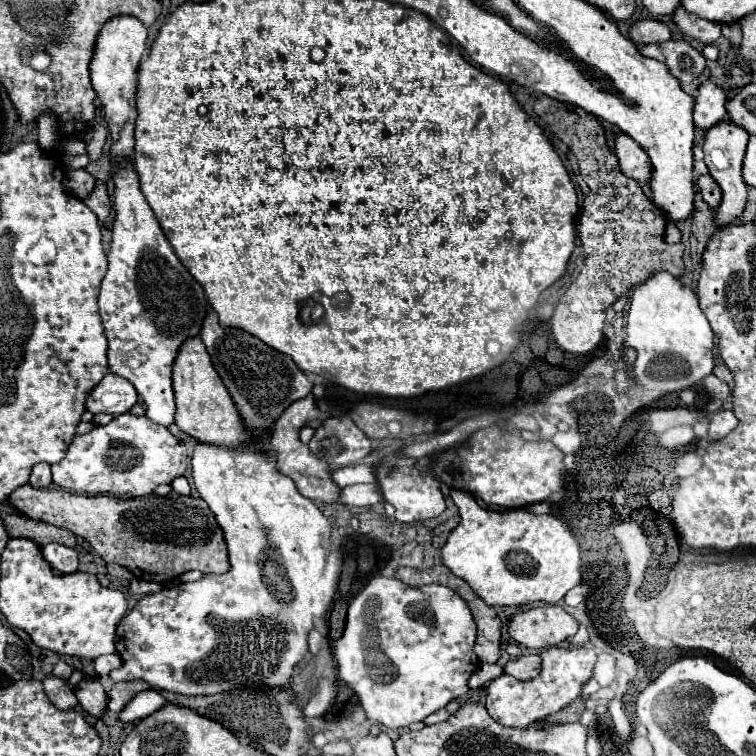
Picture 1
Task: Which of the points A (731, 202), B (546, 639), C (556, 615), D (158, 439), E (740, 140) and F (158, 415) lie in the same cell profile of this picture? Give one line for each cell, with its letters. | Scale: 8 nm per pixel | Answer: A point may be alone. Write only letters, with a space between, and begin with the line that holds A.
A E
B C
D
F

